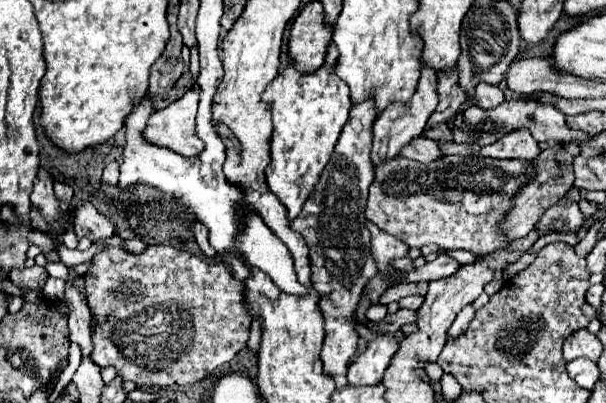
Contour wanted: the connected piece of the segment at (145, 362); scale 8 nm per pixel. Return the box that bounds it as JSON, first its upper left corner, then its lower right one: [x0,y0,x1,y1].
[83,235,251,387]

